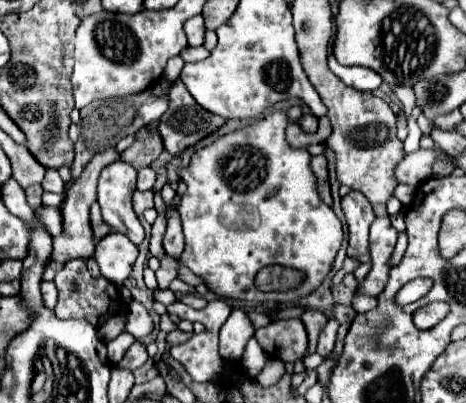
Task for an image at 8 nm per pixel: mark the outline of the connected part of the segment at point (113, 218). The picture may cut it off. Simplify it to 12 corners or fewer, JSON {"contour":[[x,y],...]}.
{"contour":[[116,160],[98,182],[104,222],[134,244],[144,228],[132,210],[136,170]]}

